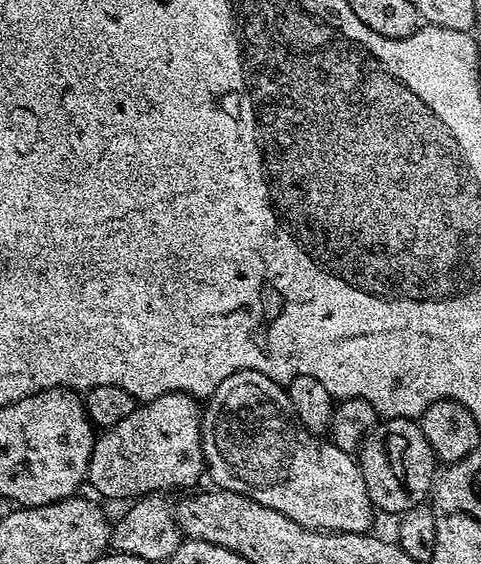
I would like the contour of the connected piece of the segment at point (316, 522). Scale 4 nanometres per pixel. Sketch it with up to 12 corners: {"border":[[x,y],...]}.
{"border":[[256,370],[204,404],[219,489],[305,528],[369,533],[357,459],[300,430]]}

